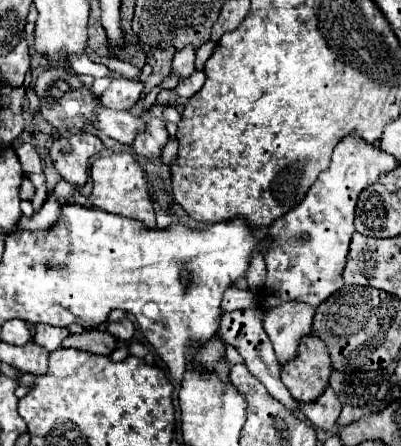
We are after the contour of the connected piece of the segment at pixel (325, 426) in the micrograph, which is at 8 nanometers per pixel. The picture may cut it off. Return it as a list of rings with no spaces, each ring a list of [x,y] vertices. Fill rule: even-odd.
[[[326,388],[326,392],[322,392],[322,396],[314,400],[314,404],[298,402],[298,410],[312,422],[312,426],[322,430],[330,430],[336,424],[340,408],[342,406],[330,388]]]

